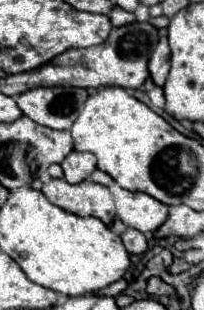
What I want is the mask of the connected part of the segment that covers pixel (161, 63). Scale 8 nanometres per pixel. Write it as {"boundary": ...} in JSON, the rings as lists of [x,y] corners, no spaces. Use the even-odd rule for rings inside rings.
{"boundary":[[[165,36],[157,42],[157,46],[149,58],[149,72],[157,86],[165,84],[167,74],[169,74],[169,44],[167,44]]]}

